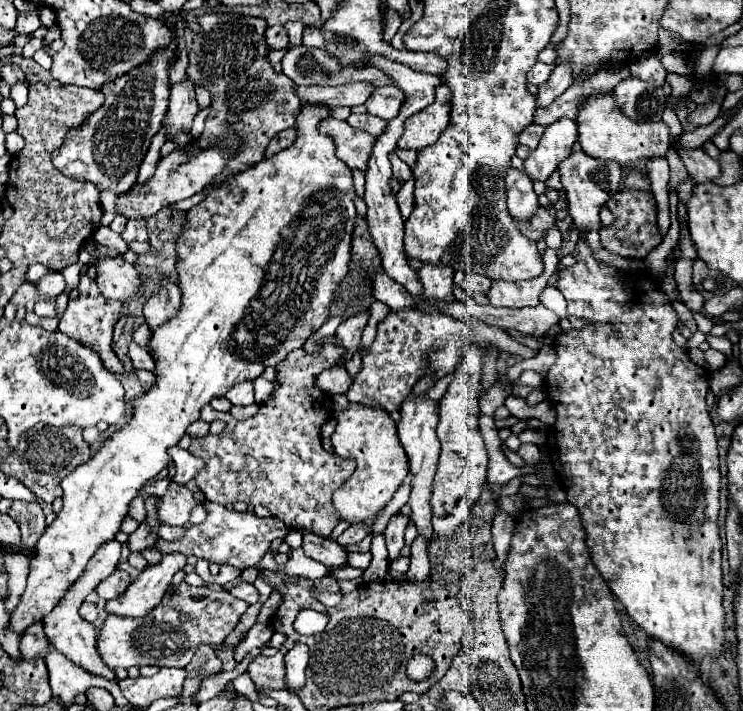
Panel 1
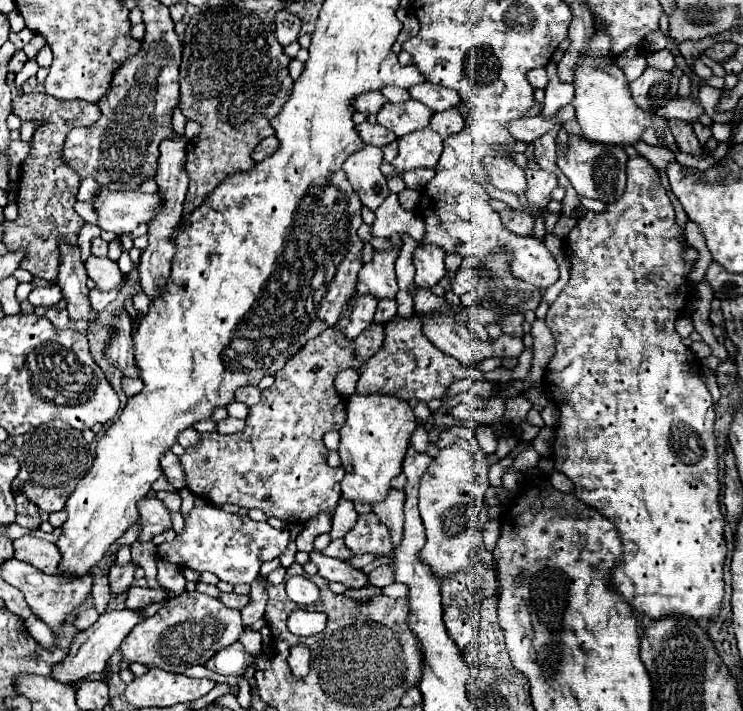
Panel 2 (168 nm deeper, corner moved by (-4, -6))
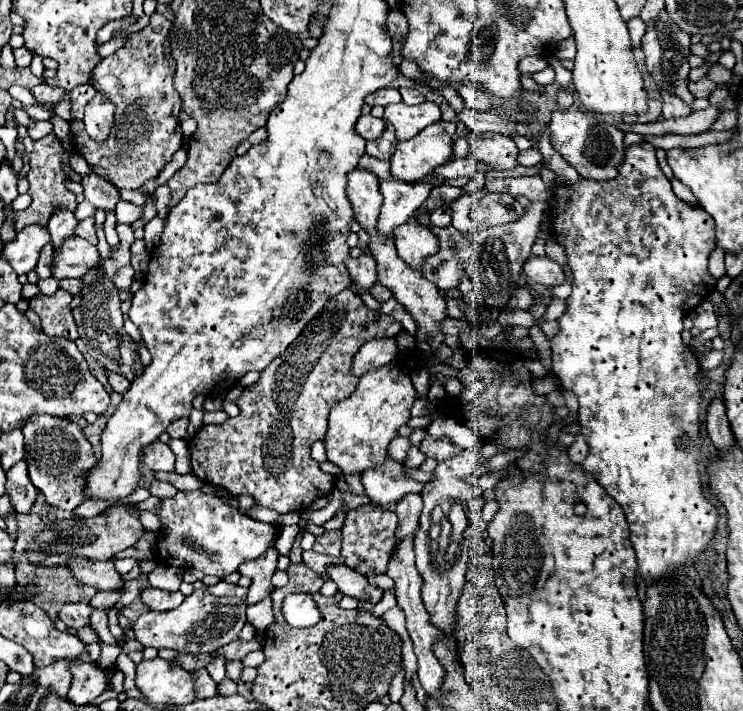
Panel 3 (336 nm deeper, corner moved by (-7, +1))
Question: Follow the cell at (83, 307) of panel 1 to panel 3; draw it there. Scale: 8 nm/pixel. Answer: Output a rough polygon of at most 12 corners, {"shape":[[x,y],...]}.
{"shape":[[56,209],[48,225],[52,245],[58,249],[74,235],[78,219],[72,211]]}

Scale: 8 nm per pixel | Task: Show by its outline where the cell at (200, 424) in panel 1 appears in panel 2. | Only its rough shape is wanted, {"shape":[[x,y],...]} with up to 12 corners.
{"shape":[[187,428],[177,436],[183,448],[201,444],[201,434],[195,428]]}

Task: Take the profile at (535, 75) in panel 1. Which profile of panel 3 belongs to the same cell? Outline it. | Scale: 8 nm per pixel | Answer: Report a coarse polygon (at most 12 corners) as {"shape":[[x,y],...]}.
{"shape":[[542,57],[520,59],[520,73],[532,75],[548,63]]}

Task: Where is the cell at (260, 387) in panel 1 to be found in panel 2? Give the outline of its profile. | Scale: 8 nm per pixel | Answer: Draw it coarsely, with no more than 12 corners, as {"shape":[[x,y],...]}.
{"shape":[[239,388],[235,400],[249,404],[261,402],[259,388]]}

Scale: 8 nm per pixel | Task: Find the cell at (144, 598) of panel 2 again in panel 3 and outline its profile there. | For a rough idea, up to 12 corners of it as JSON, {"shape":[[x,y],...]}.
{"shape":[[154,587],[140,597],[152,611],[170,611],[184,601],[180,591]]}

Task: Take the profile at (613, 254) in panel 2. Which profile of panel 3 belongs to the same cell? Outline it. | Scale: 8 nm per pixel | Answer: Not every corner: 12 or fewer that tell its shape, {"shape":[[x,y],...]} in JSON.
{"shape":[[650,143],[554,193],[552,373],[642,577],[712,541],[684,307],[714,221]]}

